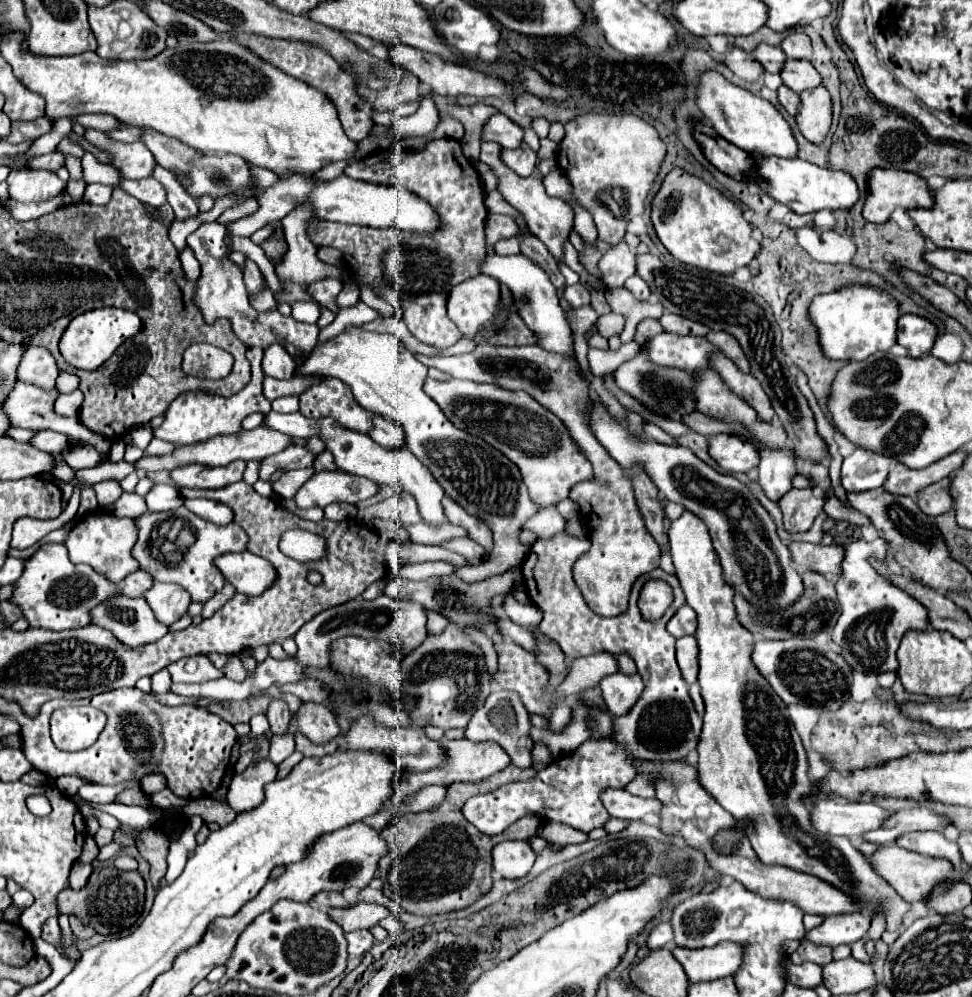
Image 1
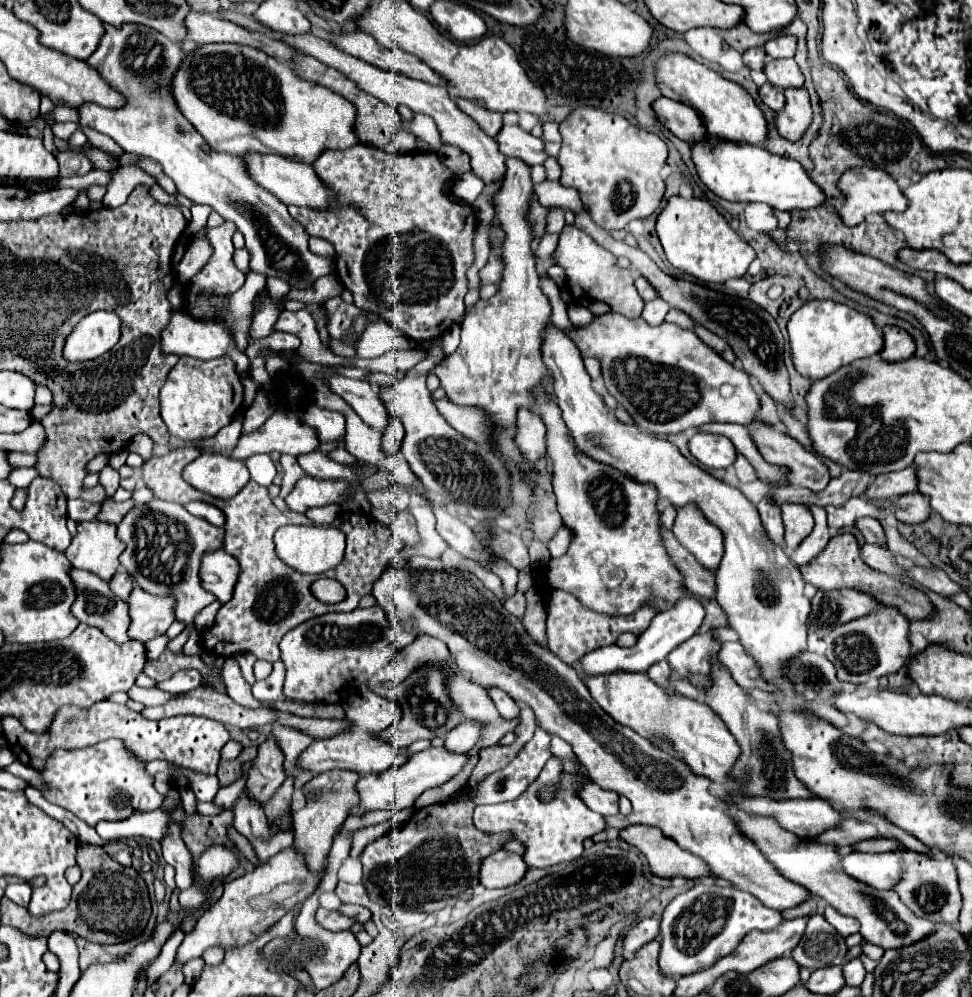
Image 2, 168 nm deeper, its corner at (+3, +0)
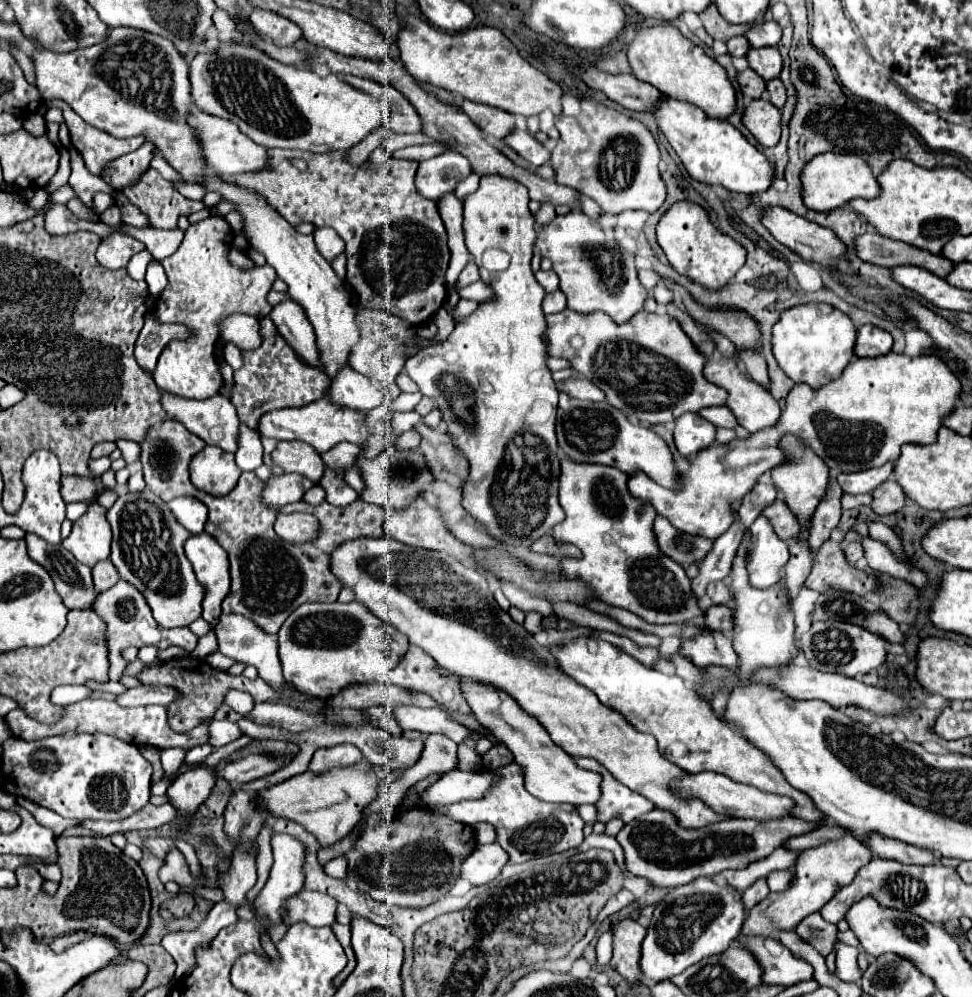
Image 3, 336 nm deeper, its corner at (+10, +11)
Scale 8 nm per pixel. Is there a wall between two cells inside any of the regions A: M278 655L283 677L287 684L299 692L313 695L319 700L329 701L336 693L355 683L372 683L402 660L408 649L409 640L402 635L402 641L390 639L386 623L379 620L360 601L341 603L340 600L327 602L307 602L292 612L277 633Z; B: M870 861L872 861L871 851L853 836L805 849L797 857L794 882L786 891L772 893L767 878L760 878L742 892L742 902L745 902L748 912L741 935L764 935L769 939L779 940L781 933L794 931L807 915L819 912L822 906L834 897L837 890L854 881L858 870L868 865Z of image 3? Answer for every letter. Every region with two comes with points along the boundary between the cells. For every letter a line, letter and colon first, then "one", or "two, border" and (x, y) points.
A: one
B: two, border (770, 891), (764, 899), (747, 910)

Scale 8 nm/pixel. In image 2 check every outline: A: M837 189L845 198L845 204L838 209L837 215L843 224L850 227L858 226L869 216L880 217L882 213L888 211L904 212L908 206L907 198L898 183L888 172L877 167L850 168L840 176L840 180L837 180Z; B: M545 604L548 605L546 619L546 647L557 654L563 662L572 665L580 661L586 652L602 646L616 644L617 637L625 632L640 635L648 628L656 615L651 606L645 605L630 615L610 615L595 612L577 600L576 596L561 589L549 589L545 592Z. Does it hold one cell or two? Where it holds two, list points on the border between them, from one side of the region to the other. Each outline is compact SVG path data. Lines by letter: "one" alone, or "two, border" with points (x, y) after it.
A: one
B: one

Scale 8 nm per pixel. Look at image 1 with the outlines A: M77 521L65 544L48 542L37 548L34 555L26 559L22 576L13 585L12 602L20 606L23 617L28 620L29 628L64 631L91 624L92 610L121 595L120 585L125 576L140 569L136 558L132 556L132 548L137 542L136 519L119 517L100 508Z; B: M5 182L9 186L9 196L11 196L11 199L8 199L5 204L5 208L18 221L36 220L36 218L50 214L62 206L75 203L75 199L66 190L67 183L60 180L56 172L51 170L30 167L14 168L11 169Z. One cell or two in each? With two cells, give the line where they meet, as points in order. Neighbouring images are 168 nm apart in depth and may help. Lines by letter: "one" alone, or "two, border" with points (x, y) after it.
A: two, border (65, 544), (70, 560), (74, 563), (90, 565), (119, 586)
B: two, border (65, 189), (50, 198), (38, 202), (20, 202), (16, 199), (11, 199)

